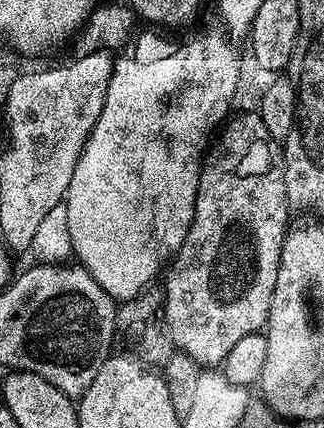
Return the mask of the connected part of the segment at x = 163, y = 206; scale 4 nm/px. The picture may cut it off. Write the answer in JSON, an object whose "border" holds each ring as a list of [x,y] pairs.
{"border":[[[147,28],[144,34],[136,33],[130,42],[118,51],[115,71],[109,80],[109,92],[105,96],[105,108],[101,108],[101,116],[97,116],[97,124],[77,160],[77,168],[73,168],[73,180],[69,180],[65,199],[69,212],[69,236],[74,257],[78,265],[85,267],[89,276],[93,276],[93,280],[97,280],[97,284],[101,284],[101,288],[110,298],[114,298],[116,303],[128,302],[142,290],[148,289],[154,283],[151,281],[159,274],[159,266],[166,267],[181,248],[195,215],[199,173],[203,170],[203,160],[209,149],[209,143],[216,131],[224,125],[228,115],[232,113],[231,105],[234,104],[235,93],[239,90],[239,50],[221,31],[199,30],[196,34],[187,34],[180,40],[178,46],[173,39],[166,38],[163,34],[154,34],[151,30],[154,29]]]}

